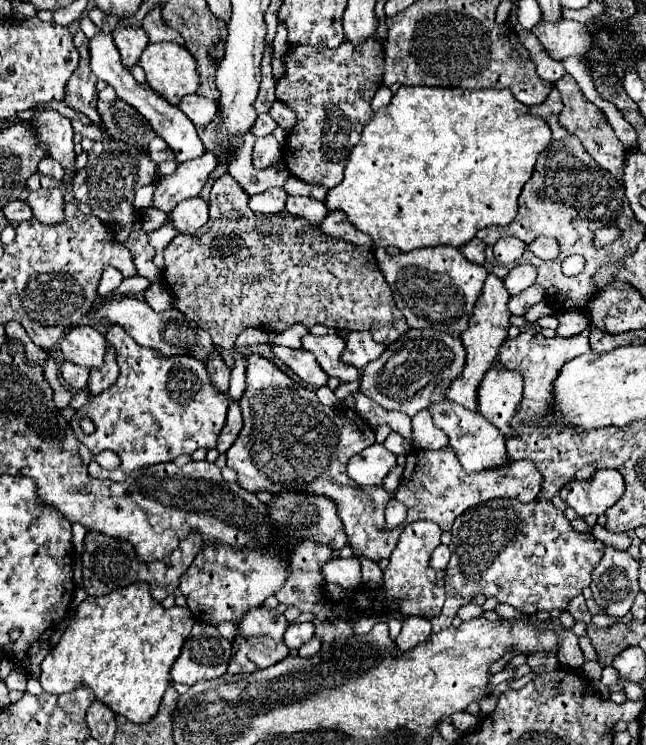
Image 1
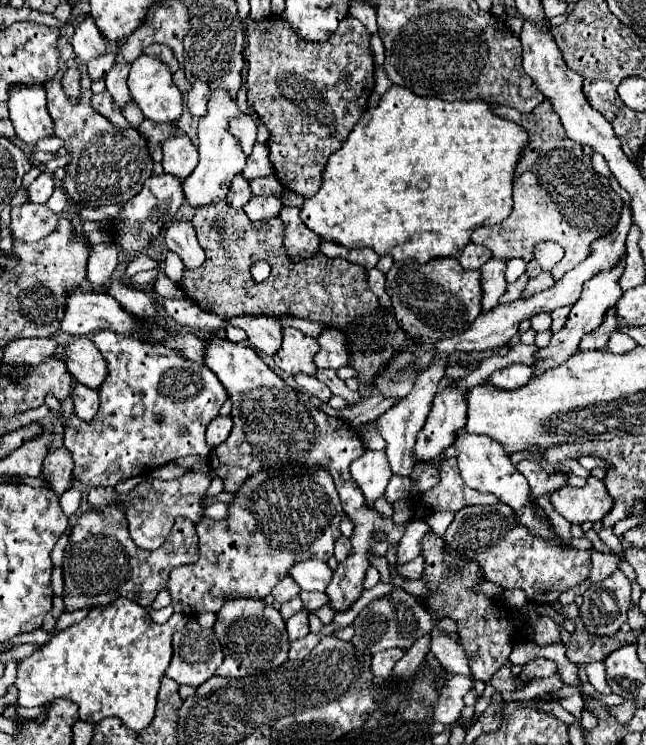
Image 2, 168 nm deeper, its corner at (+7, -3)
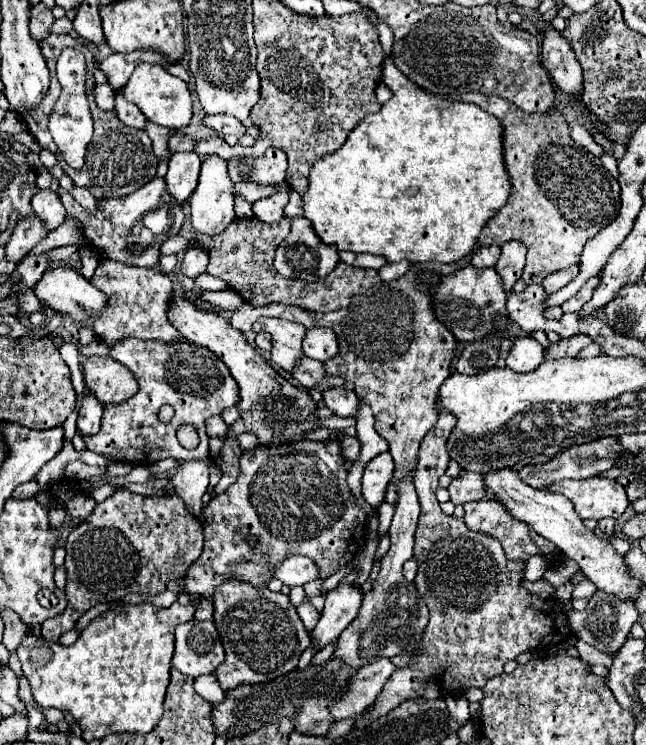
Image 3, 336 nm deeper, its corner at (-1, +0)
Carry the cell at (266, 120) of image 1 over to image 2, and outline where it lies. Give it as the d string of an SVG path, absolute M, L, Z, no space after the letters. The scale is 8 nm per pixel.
M238 115L228 121L228 131L240 141L242 151L246 155L250 155L252 147L256 143L256 123L246 115Z

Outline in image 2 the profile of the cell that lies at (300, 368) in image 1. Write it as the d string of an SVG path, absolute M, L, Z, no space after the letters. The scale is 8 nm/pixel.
M296 375L294 377L296 383L310 395L314 395L316 399L320 399L322 403L328 403L328 399L332 397L332 393L328 391L328 387L324 387L324 383L320 383L316 377L308 377L308 375Z

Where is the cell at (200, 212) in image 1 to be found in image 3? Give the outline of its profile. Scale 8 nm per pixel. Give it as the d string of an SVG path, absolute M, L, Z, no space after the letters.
M188 248L184 252L184 258L182 258L182 274L186 274L188 278L196 278L200 274L206 272L206 266L208 266L208 254L206 250L202 248Z

